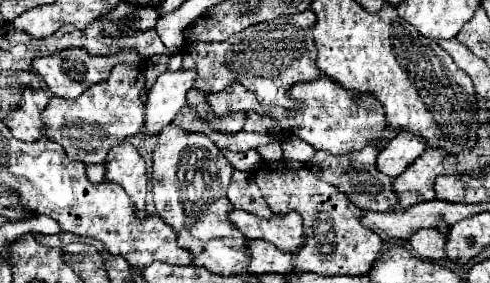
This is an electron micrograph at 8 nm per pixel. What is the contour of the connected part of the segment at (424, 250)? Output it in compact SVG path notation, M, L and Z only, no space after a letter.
M419 229L409 239L411 251L427 261L441 261L445 259L445 241L447 235L439 233L437 229Z

